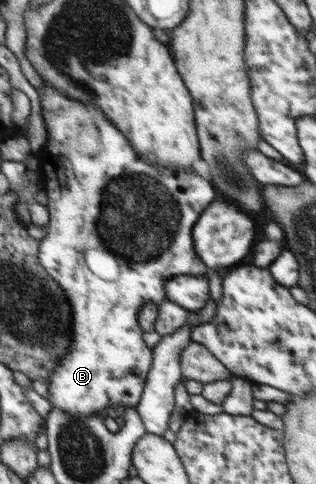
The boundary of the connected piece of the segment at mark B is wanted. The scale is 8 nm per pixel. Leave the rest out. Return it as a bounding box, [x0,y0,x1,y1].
[38,81,215,417]

